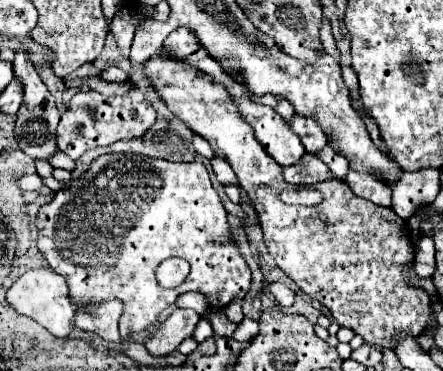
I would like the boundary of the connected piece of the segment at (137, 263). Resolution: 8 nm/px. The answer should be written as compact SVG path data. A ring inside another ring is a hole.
M114 153L114 155L102 155L98 159L92 161L90 169L86 173L82 173L76 181L72 181L72 185L64 191L58 191L50 203L42 205L42 209L38 211L38 249L42 251L42 255L46 257L46 261L50 263L50 267L54 271L58 271L60 275L64 275L68 279L70 285L70 299L78 309L86 309L92 307L96 303L102 301L112 301L112 299L120 299L124 303L124 313L120 317L120 335L122 337L132 337L138 335L142 331L152 329L158 323L160 313L172 305L178 295L186 293L186 291L200 291L208 297L208 303L212 309L224 309L224 305L228 305L232 299L242 299L246 295L246 291L250 289L250 269L244 261L244 257L240 255L238 247L230 243L230 225L226 219L226 209L218 197L218 193L214 191L208 171L202 163L192 161L192 163L172 163L172 161L164 161L164 159L152 159L152 157L144 157L144 155L122 155L122 153ZM168 257L182 257L188 259L190 263L190 275L186 277L186 281L174 289L166 289L156 281L156 267L168 259Z

